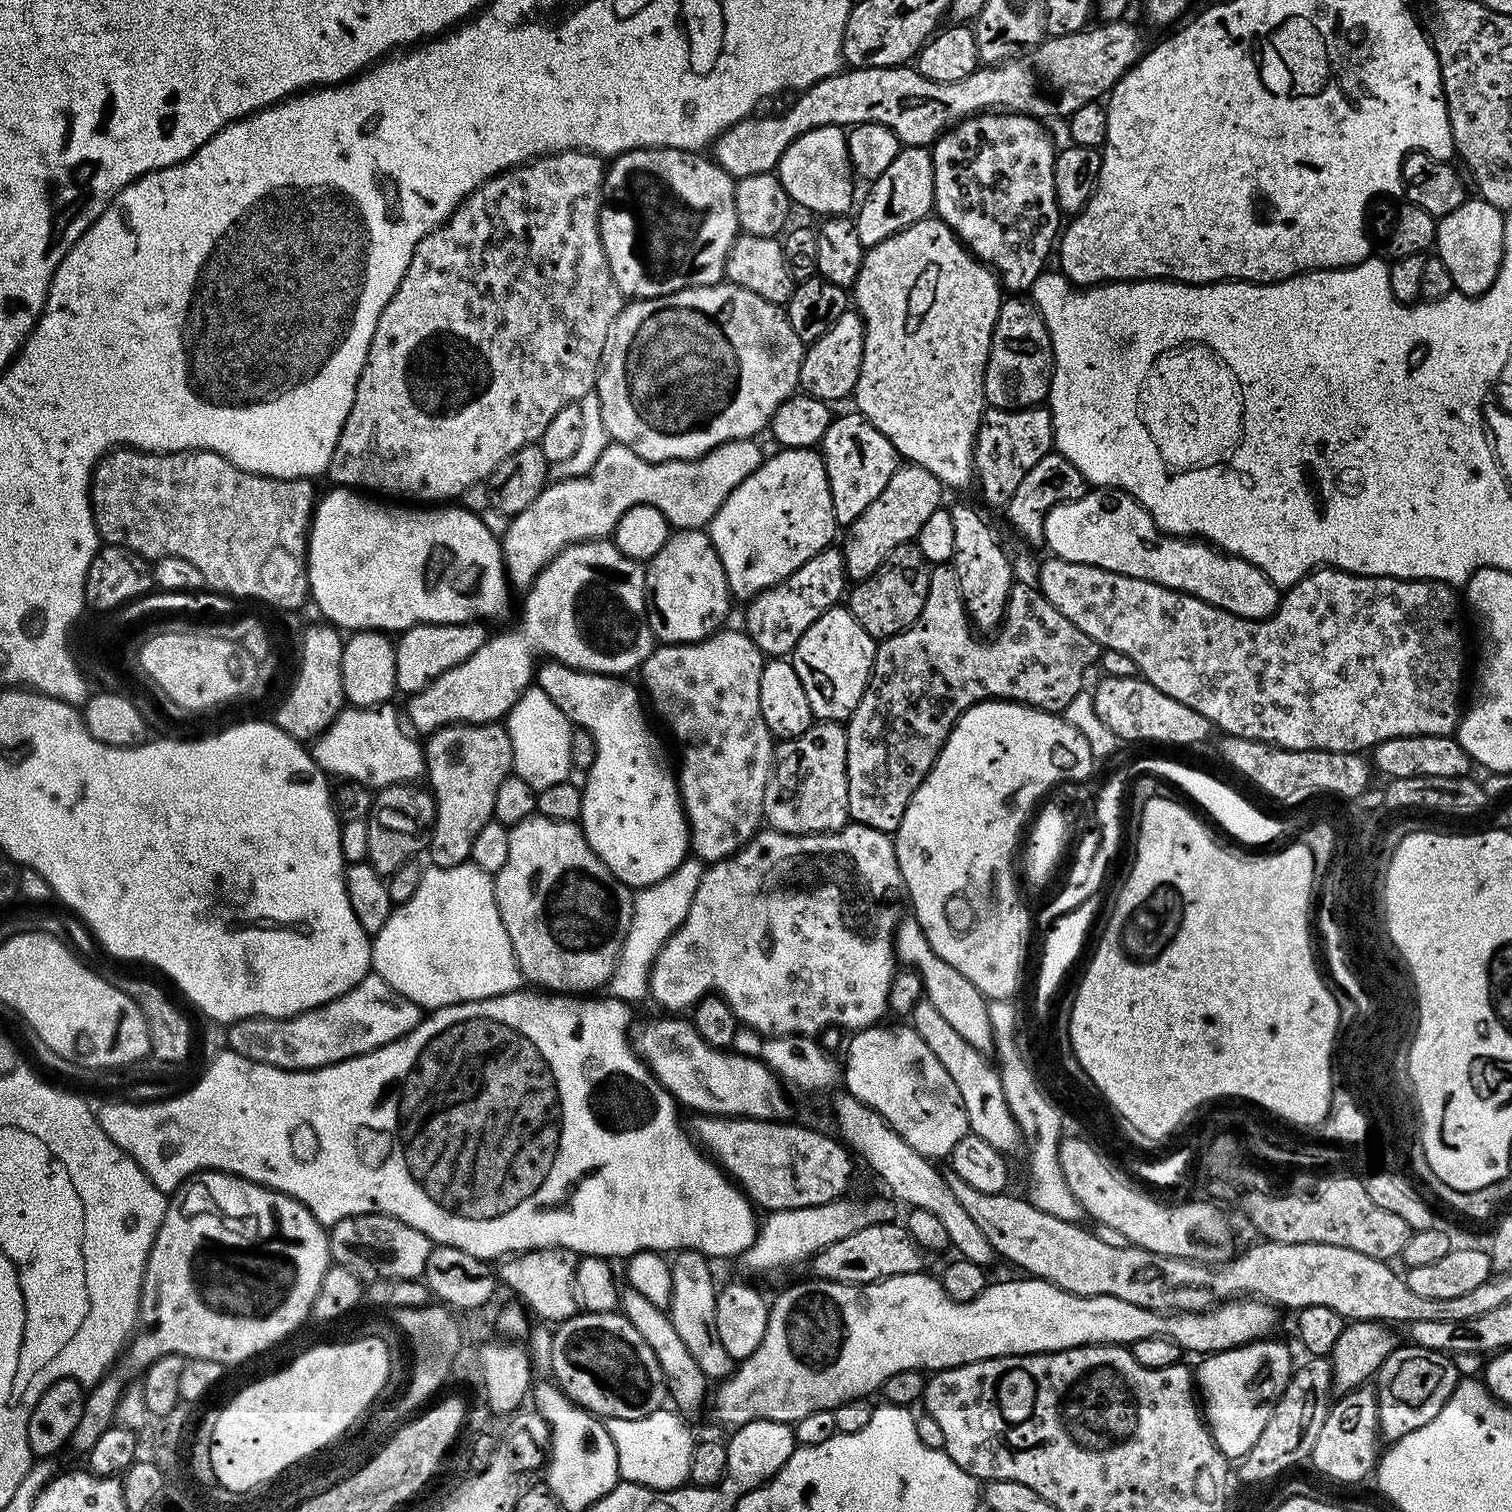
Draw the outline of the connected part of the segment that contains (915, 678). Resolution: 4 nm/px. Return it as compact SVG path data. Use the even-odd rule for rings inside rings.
M948 564L935 565L930 574L930 586L926 590L926 606L922 606L922 614L918 614L916 621L905 632L888 636L885 640L877 643L876 657L872 663L872 673L868 679L864 696L858 702L854 714L846 722L846 774L848 775L846 778L846 802L848 803L848 818L851 823L870 826L874 830L895 834L902 822L902 814L906 814L906 806L910 802L910 798L914 798L914 790L918 790L918 786L922 786L926 774L930 774L938 754L943 750L944 743L948 740L948 735L952 732L952 727L956 725L960 715L968 708L972 708L975 704L980 704L986 699L1011 700L1013 704L1026 704L1030 708L1040 709L1041 712L1063 714L1066 706L1070 706L1070 698L1079 696L1085 691L1084 679L1087 678L1092 664L1094 668L1094 665L1099 661L1102 651L1096 640L1090 638L1090 634L1078 630L1078 626L1074 626L1074 622L1070 622L1070 618L1066 618L1066 614L1058 614L1058 610L1054 610L1054 606L1050 606L1050 602L1042 595L1039 587L1032 585L1031 588L1030 585L1020 584L1020 582L1013 583L1012 593L1008 599L1008 609L1004 611L1003 621L992 638L992 641L988 641L988 638L981 638L972 621L969 620L964 600L960 597L958 578L953 568Z

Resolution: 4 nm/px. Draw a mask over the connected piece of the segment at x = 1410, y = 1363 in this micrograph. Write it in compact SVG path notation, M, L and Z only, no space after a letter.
M1411 1342L1405 1344L1405 1348L1397 1346L1374 1377L1380 1434L1388 1442L1401 1440L1406 1434L1426 1426L1430 1418L1438 1418L1442 1406L1446 1406L1462 1379L1451 1355L1419 1348Z

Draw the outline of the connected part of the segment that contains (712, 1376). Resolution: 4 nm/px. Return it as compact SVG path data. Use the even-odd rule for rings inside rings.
M681 1250L671 1257L672 1265L672 1297L667 1306L667 1314L672 1320L674 1330L678 1330L678 1338L682 1338L686 1350L690 1350L694 1362L698 1362L698 1370L707 1376L709 1381L720 1382L732 1375L734 1361L726 1354L726 1346L722 1346L722 1338L716 1333L716 1293L718 1284L712 1281L712 1272L708 1269L709 1257L703 1252Z

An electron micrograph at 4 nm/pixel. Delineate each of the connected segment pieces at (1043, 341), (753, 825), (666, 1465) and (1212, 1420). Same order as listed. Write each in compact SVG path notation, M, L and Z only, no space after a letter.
M1005 299L1000 305L984 371L985 401L1003 410L1043 405L1052 385L1052 336L1046 322L1031 299L1014 299L1018 300Z
M731 626L725 627L723 630L719 632L713 632L711 636L708 637L707 640L699 640L697 644L665 644L663 646L653 647L652 653L650 653L647 658L645 658L642 665L642 673L644 672L644 688L643 691L646 693L648 691L648 696L652 699L652 708L657 712L658 715L664 719L664 724L666 727L672 731L672 736L677 740L678 743L681 744L684 749L680 752L680 772L678 768L678 783L680 786L680 800L684 804L684 816L688 820L688 838L690 841L690 852L695 859L703 862L705 865L711 866L713 864L717 864L720 860L725 860L726 858L730 858L733 856L739 848L745 848L745 846L750 843L752 839L756 836L757 832L761 831L762 825L765 823L764 819L764 799L766 798L766 786L768 785L768 776L772 772L772 766L774 763L774 737L770 729L768 729L768 723L766 722L766 718L762 714L762 702L760 701L760 683L762 682L762 674L764 673L764 665L766 663L766 657L763 652L761 652L760 647L756 645L754 641L752 641L747 632L743 630L737 630L735 632Z
M660 1407L656 1412L646 1414L646 1418L637 1420L627 1420L626 1418L607 1418L604 1420L606 1430L614 1442L614 1450L618 1452L618 1470L620 1471L620 1480L630 1483L638 1483L644 1487L655 1489L673 1489L679 1488L688 1480L688 1461L686 1459L686 1448L684 1452L684 1435L688 1428L683 1424L675 1411L667 1407Z
M1272 1339L1254 1340L1241 1348L1205 1355L1200 1369L1195 1369L1194 1380L1202 1397L1202 1415L1218 1450L1229 1458L1243 1458L1250 1446L1258 1442L1258 1434L1262 1434L1266 1422L1270 1422L1272 1408L1292 1377L1291 1350L1282 1341Z

